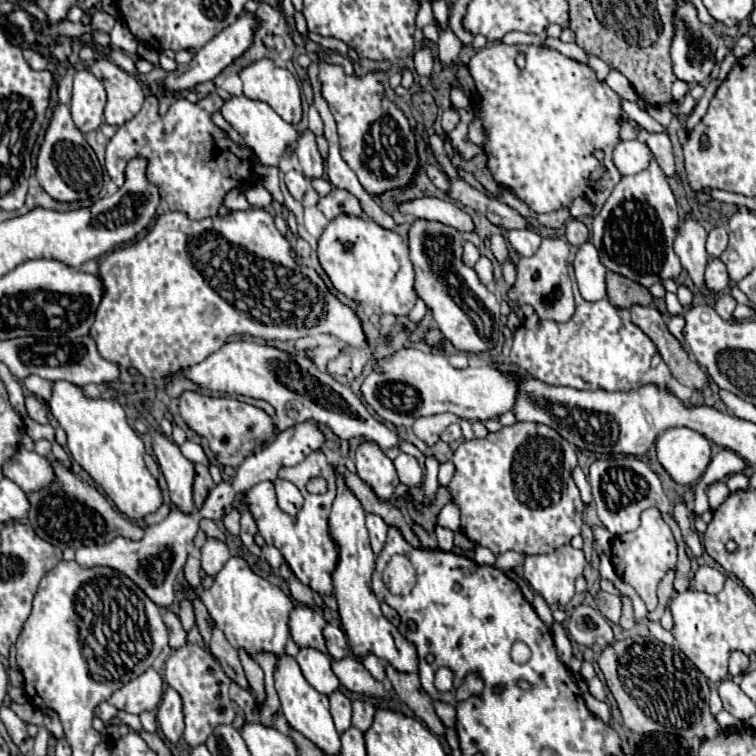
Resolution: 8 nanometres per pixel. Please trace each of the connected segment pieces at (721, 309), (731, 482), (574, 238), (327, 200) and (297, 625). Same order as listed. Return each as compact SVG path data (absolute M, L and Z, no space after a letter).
M729 292L719 294L719 298L717 298L717 302L715 302L715 310L717 310L717 312L721 314L721 318L725 318L727 322L733 322L731 312L733 312L735 306L737 306L737 302L735 302L735 298L733 298Z
M733 474L725 480L729 492L739 492L739 490L745 490L747 484L749 484L749 478L745 474Z
M571 218L565 226L567 226L567 240L569 240L569 244L581 246L581 242L589 240L589 230L587 230L587 226L581 220Z
M333 188L327 196L319 198L317 208L325 214L327 220L333 220L341 214L349 214L349 216L361 216L363 214L359 200L353 194L349 194L347 190L339 190L339 188Z
M295 606L295 610L291 612L291 620L289 620L289 630L291 630L291 636L293 640L297 642L299 648L305 648L305 646L313 646L321 652L327 654L327 648L325 648L325 640L323 640L323 626L327 626L325 618L307 608L307 606Z

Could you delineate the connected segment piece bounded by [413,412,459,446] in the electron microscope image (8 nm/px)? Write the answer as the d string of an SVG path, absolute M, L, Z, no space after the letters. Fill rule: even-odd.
M445 412L445 414L435 414L435 416L425 416L425 418L417 418L417 422L413 424L413 432L415 432L415 436L419 438L419 440L423 440L427 446L433 446L437 440L439 440L439 436L441 436L441 432L449 426L449 424L453 424L453 422L457 422L459 418L455 416L455 414L449 414L449 412Z

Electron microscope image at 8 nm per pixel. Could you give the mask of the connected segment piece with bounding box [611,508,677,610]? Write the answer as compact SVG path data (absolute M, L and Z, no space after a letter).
M647 508L641 514L641 524L633 532L625 532L611 540L611 562L617 576L633 586L639 598L645 602L647 610L655 610L657 606L657 584L669 570L675 570L677 564L677 544L671 534L671 528L661 518L657 508Z

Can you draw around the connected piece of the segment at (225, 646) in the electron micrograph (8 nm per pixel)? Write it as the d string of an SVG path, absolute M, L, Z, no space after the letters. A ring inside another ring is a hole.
M213 630L213 638L211 638L211 654L219 660L223 672L241 688L249 690L249 682L247 682L247 676L241 668L241 662L239 662L239 654L237 650L227 642L227 638L223 636L223 632L215 632Z

